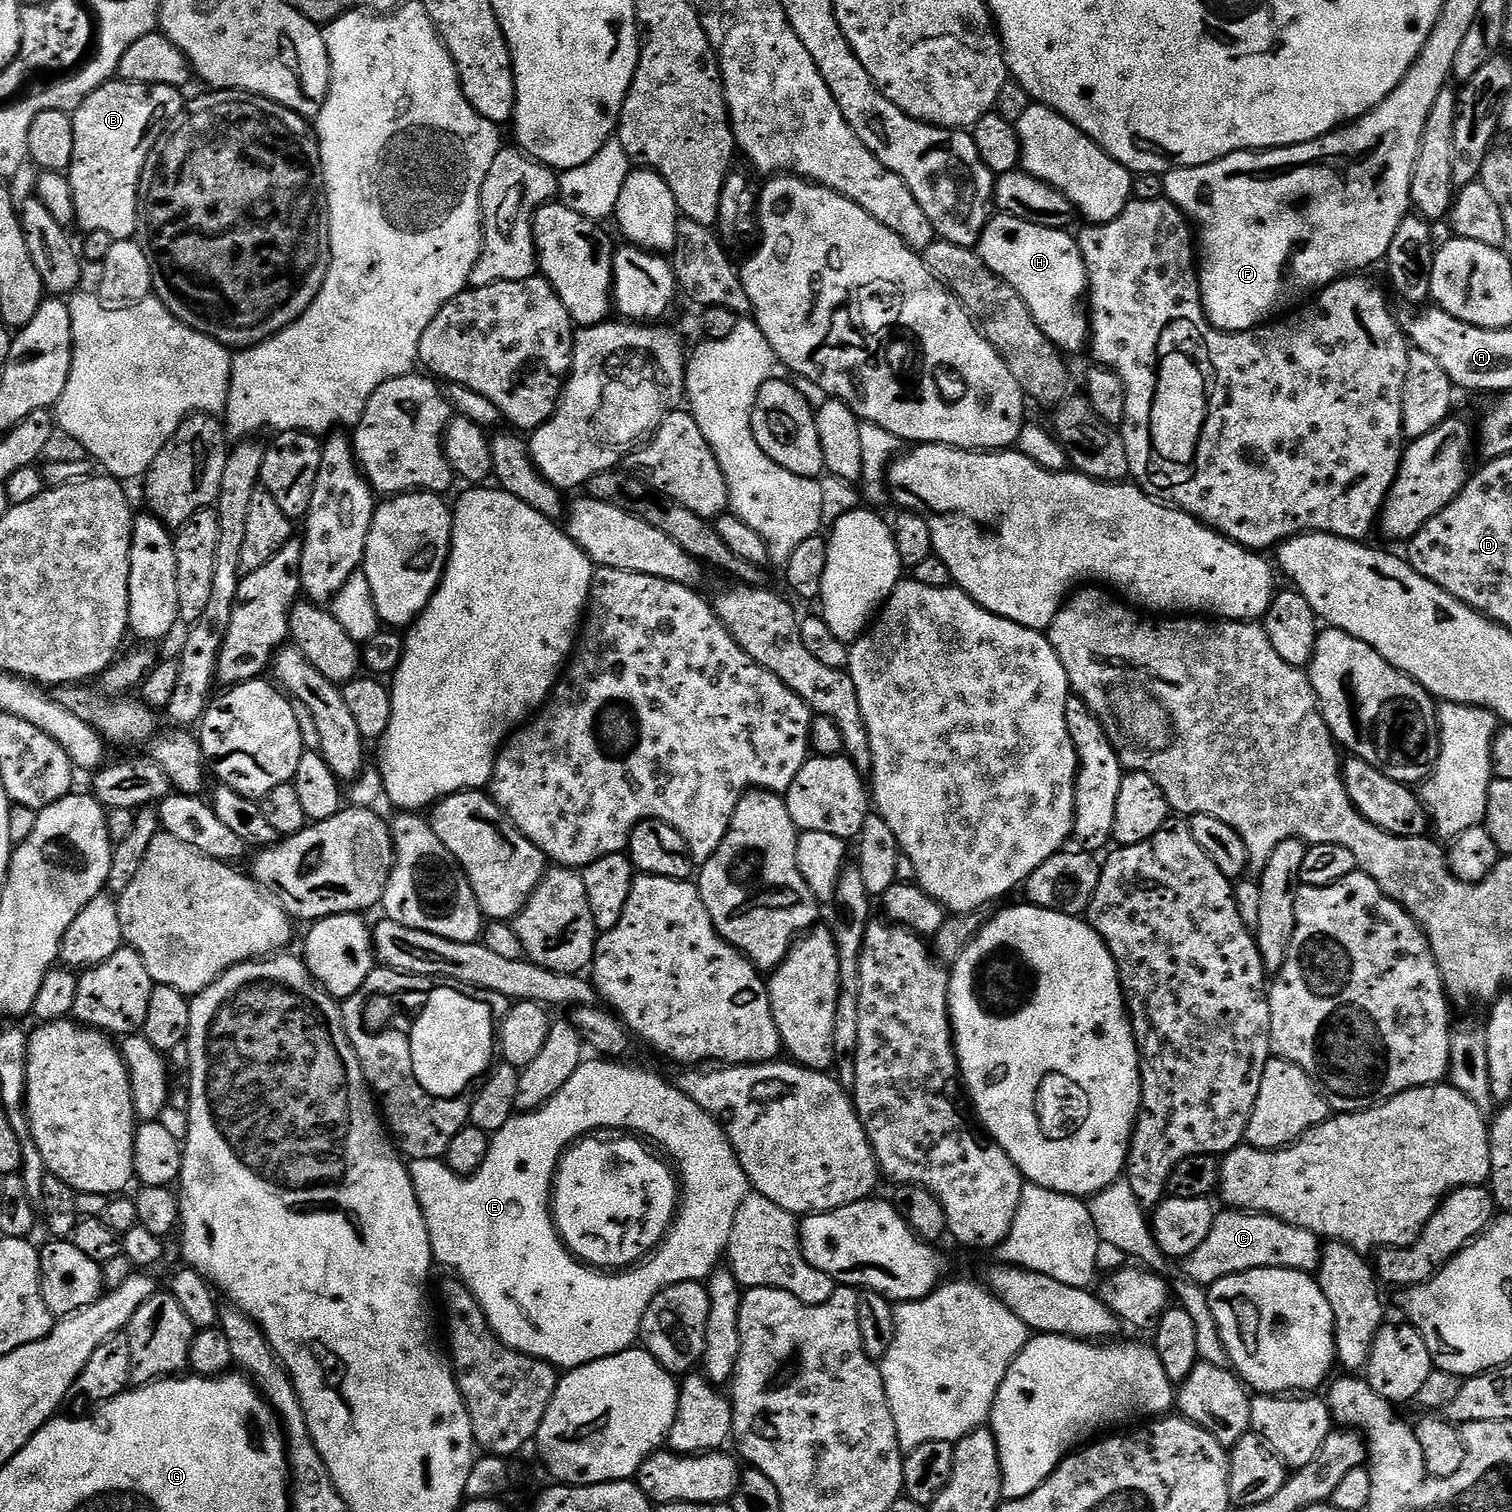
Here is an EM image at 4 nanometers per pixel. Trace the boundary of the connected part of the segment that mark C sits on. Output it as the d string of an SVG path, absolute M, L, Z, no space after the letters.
M1217 1211L1212 1217L1210 1234L1194 1254L1183 1257L1183 1275L1195 1284L1210 1286L1227 1276L1242 1274L1259 1268L1285 1268L1315 1273L1320 1267L1321 1237L1310 1230L1290 1226L1261 1212Z

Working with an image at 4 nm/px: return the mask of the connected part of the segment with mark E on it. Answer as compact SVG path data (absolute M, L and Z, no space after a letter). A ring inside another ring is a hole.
M608 1058L585 1059L584 1063L578 1066L578 1070L574 1070L570 1082L566 1082L566 1086L562 1086L562 1090L558 1090L558 1094L554 1094L550 1102L546 1102L541 1108L534 1109L533 1112L513 1115L512 1120L506 1122L506 1126L502 1126L502 1130L498 1130L491 1137L486 1158L480 1169L472 1175L459 1176L457 1172L448 1168L443 1159L413 1160L408 1164L408 1173L414 1186L414 1194L418 1198L418 1206L424 1215L426 1230L430 1234L433 1261L437 1265L445 1264L452 1271L449 1273L455 1274L460 1283L465 1284L472 1291L472 1297L480 1303L480 1309L484 1311L484 1317L488 1319L493 1334L507 1348L513 1348L516 1352L551 1364L557 1370L581 1368L590 1362L610 1358L614 1354L633 1347L640 1334L642 1318L650 1302L654 1302L658 1293L678 1282L707 1281L725 1259L730 1230L734 1226L734 1214L738 1214L738 1206L742 1206L742 1198L746 1198L750 1191L748 1175L742 1170L732 1149L732 1143L729 1142L728 1135L724 1133L719 1120L706 1110L702 1110L702 1106L686 1098L686 1094L678 1091L675 1083L668 1081L667 1084L662 1077L655 1076L644 1068L627 1068L624 1062L613 1062ZM638 1128L662 1140L682 1160L686 1168L684 1172L686 1182L676 1180L674 1172L664 1164L664 1160L656 1152L648 1152L648 1144L638 1140ZM594 1142L620 1142L620 1144L598 1146ZM618 1162L642 1162L640 1168L646 1170L646 1172L638 1172L640 1190L646 1190L646 1202L640 1202L642 1204L640 1210L632 1210L632 1206L622 1206L622 1200L628 1200L628 1198L618 1196ZM668 1224L678 1224L678 1228L672 1234L666 1248Z

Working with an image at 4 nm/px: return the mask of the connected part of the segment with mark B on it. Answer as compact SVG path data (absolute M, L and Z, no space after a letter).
M113 78L107 84L103 84L98 90L94 90L94 94L90 94L90 98L86 98L86 102L82 102L82 106L78 106L75 112L71 113L72 125L74 126L74 148L73 158L67 170L67 178L70 182L70 190L74 190L74 210L76 211L75 223L84 227L85 233L94 230L102 230L106 234L110 234L113 241L130 240L137 235L140 226L140 179L142 178L142 170L146 166L146 158L150 154L150 150L158 142L158 138L163 134L164 129L175 116L179 116L184 111L186 103L185 93L181 89L174 86L162 86L161 84L131 84L119 78Z

